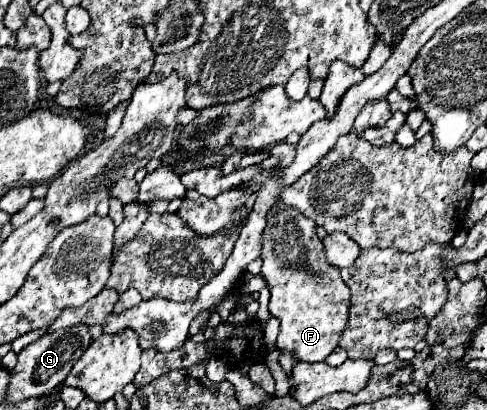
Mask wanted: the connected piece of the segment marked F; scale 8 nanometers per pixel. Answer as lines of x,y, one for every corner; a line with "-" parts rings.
276,208
268,214
262,244
262,278
270,288
268,310
280,320
276,350
296,360
326,360
338,346
348,324
352,304
350,288
344,284
340,270
328,264
324,246
316,236
312,220
294,208

